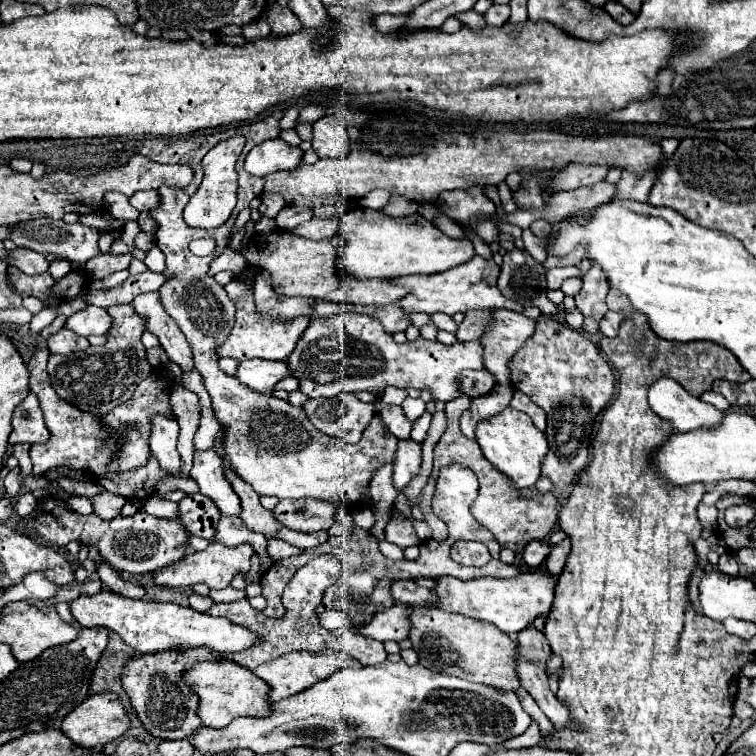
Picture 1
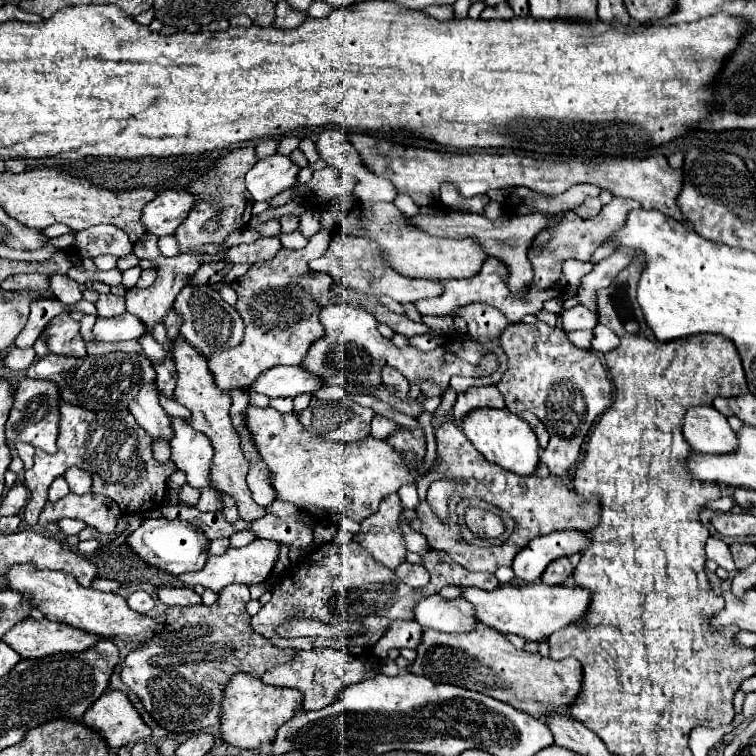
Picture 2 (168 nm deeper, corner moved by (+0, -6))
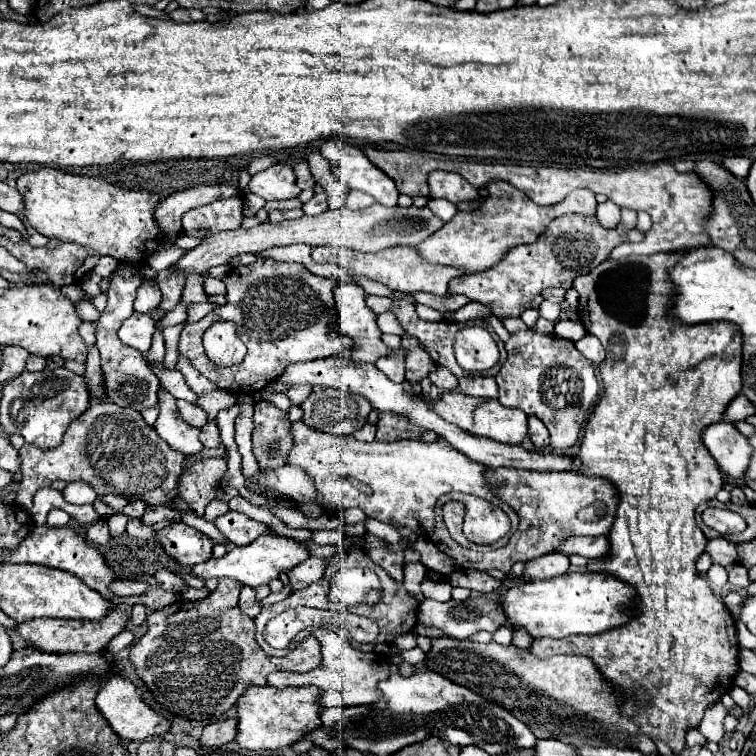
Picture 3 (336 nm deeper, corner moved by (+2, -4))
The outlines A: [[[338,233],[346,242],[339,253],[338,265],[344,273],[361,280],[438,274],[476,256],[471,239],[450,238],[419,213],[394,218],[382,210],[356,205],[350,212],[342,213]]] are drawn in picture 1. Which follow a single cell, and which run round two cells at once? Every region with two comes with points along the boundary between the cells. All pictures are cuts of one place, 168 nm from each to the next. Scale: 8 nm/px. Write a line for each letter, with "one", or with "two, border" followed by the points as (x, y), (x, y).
A: one

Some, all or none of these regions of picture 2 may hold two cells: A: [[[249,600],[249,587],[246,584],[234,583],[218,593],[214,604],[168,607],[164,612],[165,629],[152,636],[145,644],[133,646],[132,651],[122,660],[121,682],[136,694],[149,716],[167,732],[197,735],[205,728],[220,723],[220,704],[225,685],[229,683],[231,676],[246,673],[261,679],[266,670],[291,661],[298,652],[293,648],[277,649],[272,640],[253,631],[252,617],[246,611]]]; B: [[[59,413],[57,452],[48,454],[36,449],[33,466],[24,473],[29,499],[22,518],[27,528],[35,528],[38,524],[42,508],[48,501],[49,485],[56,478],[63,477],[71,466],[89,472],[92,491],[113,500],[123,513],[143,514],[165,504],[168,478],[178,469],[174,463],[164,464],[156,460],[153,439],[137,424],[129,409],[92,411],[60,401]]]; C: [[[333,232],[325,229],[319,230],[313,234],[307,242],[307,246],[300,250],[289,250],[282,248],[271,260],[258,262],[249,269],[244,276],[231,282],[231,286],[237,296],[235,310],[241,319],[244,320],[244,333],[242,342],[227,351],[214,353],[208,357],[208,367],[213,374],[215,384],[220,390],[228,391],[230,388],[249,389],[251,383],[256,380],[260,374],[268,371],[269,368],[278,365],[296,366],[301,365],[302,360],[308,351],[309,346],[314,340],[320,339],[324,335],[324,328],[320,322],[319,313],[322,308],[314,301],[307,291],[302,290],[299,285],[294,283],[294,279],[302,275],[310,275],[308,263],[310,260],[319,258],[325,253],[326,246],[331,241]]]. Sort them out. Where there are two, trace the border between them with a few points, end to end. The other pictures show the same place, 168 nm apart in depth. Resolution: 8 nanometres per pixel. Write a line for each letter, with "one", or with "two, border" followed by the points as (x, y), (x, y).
A: one
B: one
C: one

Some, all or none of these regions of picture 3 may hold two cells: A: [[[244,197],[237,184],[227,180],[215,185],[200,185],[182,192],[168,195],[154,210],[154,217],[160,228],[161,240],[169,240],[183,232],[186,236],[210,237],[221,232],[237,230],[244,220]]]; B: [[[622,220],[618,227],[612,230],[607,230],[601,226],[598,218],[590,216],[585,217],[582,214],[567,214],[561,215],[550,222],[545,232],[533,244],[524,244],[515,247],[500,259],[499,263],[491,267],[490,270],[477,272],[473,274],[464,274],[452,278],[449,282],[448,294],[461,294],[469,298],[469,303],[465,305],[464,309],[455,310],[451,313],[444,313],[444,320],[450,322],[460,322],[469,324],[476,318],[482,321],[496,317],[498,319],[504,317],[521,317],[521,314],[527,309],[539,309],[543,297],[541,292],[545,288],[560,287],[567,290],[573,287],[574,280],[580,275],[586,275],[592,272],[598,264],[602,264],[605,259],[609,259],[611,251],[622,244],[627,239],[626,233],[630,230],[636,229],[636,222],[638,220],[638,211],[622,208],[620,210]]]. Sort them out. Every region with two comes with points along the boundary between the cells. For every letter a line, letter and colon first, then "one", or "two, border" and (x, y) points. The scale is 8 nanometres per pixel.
A: two, border (242, 195), (238, 194), (218, 199), (189, 209), (181, 218), (182, 231)
B: two, border (469, 301), (478, 301), (494, 316)

